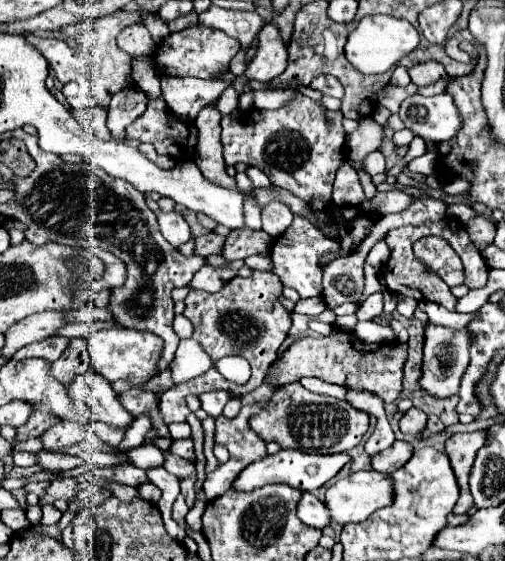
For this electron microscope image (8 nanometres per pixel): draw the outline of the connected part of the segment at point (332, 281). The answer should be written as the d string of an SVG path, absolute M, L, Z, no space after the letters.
M372 231L354 253L340 257L326 265L324 269L324 289L322 299L332 309L346 301L356 301L364 291L364 275L362 265L366 261L368 251L374 247L374 243L380 241L380 237Z

